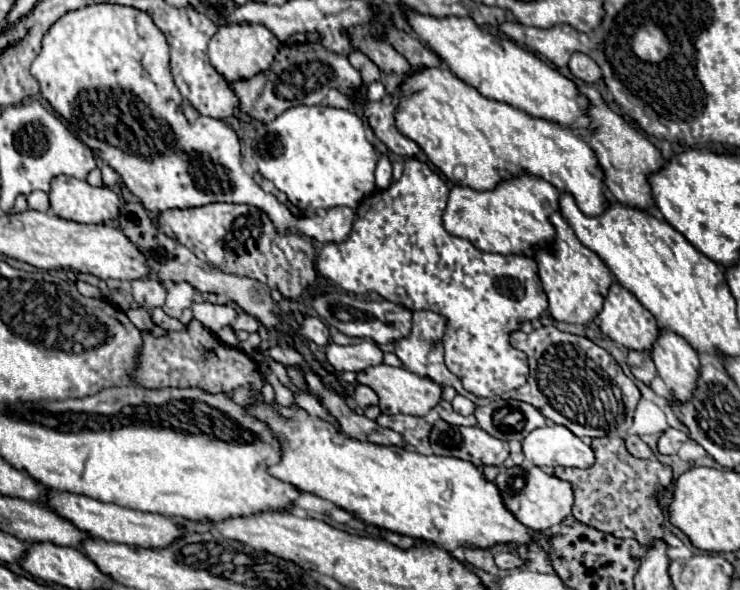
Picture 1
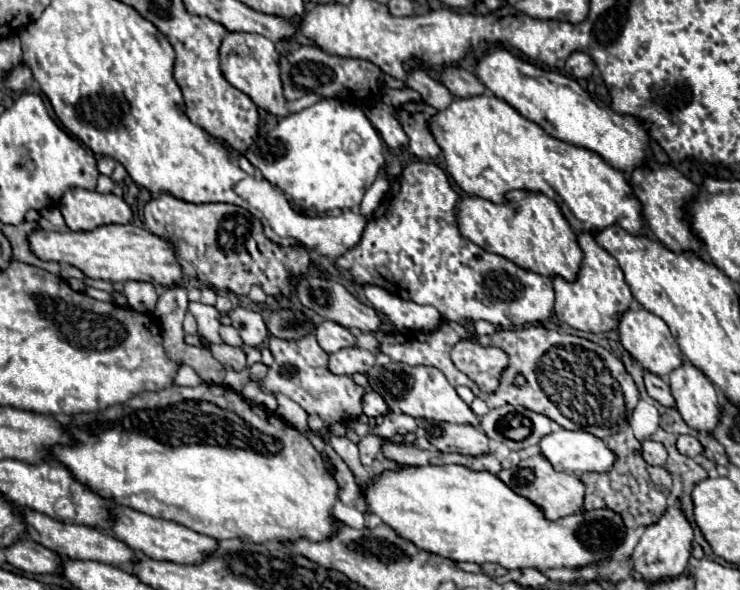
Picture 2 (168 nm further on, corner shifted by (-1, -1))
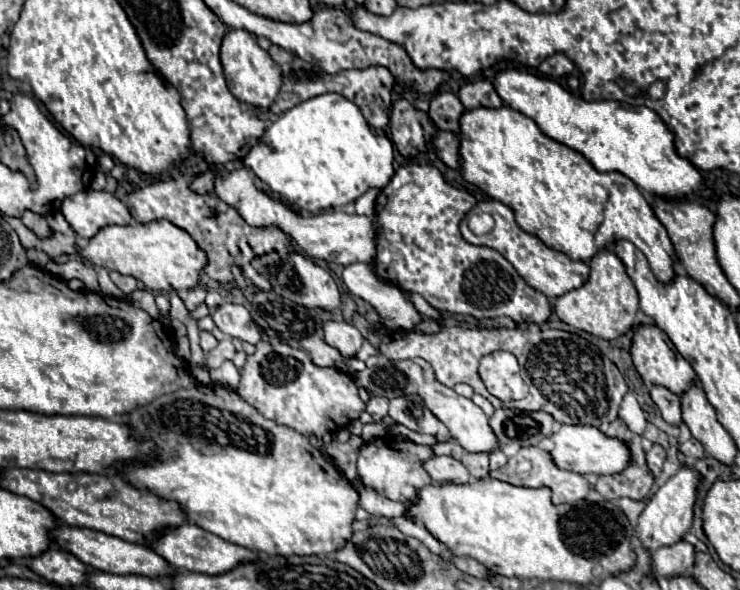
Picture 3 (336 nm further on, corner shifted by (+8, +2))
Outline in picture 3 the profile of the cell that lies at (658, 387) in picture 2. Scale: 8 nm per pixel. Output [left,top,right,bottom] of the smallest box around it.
[651,386,683,426]

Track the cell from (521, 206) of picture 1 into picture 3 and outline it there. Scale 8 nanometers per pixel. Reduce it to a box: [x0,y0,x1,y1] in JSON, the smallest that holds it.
[461,202,589,300]

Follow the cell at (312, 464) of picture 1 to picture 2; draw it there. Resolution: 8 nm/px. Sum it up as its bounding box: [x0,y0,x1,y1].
[360,465,624,571]

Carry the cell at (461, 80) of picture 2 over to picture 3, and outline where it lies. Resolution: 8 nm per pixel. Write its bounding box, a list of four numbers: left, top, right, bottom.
[457,80,503,110]

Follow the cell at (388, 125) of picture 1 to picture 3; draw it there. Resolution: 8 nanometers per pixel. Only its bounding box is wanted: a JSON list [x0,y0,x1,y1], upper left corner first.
[431,132,461,170]

